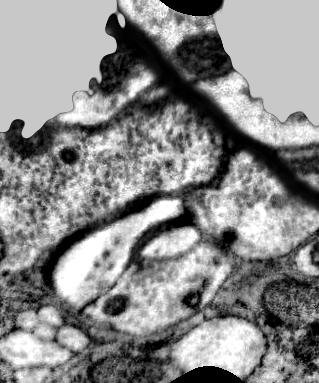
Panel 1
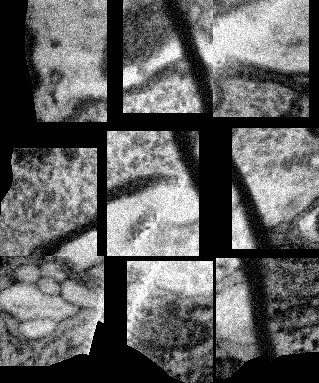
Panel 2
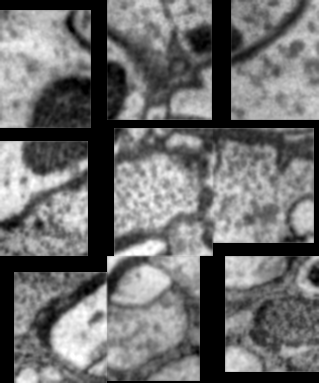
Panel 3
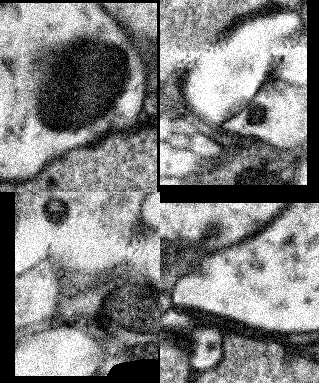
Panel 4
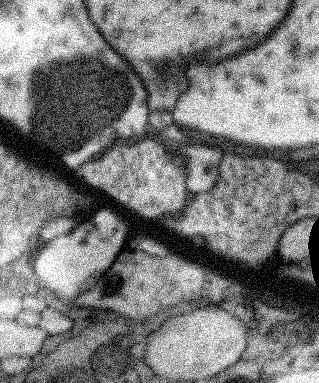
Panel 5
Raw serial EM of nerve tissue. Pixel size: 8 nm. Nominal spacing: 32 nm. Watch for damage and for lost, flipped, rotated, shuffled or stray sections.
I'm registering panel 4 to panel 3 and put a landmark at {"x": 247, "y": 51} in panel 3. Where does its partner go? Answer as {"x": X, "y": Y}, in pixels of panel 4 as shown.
{"x": 237, "y": 242}

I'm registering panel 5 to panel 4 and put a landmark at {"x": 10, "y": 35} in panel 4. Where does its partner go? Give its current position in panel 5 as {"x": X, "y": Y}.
{"x": 15, "y": 48}

